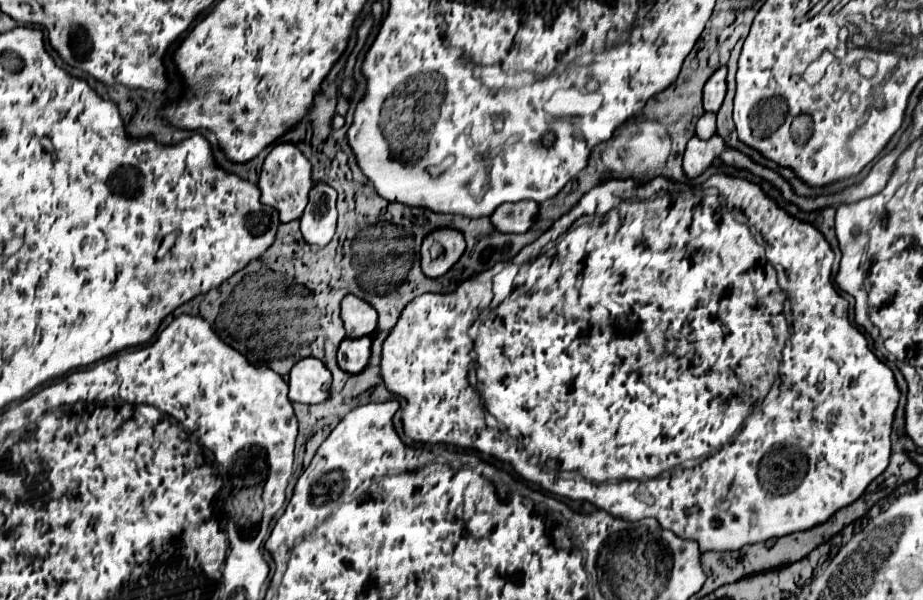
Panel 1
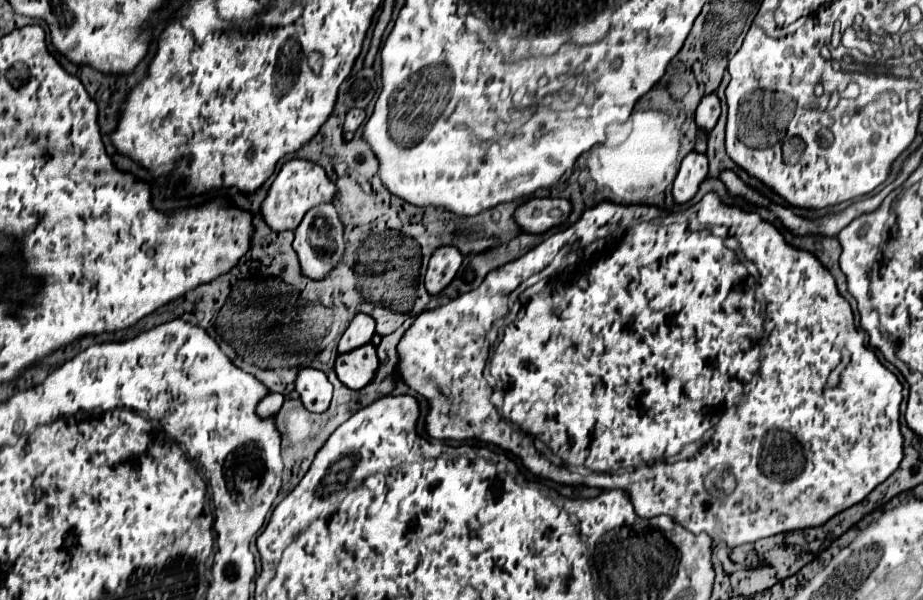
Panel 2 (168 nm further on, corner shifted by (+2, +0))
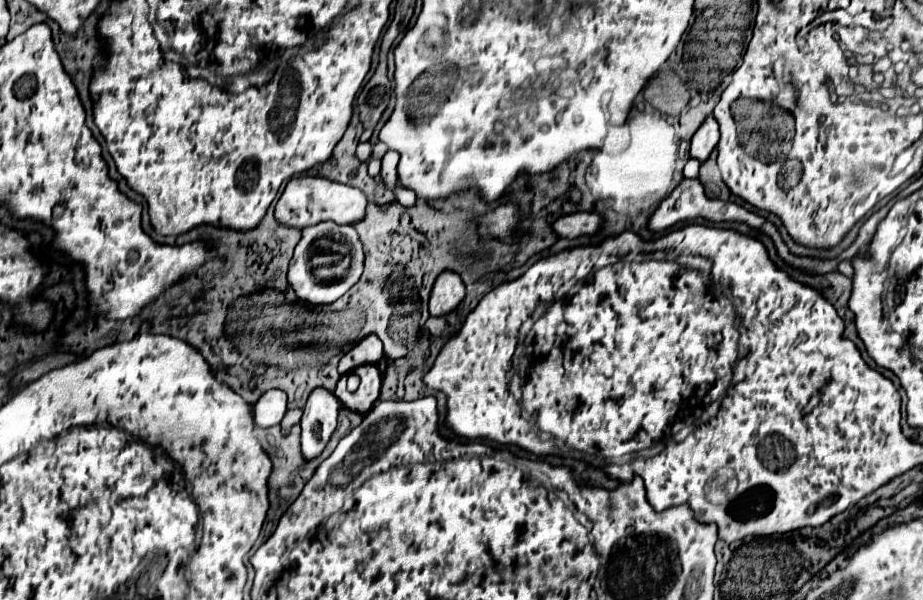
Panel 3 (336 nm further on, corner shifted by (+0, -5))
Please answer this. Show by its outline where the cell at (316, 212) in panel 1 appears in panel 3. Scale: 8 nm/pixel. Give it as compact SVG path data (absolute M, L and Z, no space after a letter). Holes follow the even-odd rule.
M319 222L303 230L295 254L289 266L289 284L297 292L297 298L311 304L331 304L341 298L361 276L363 272L363 250L359 236L349 224ZM309 248L309 250L307 250Z

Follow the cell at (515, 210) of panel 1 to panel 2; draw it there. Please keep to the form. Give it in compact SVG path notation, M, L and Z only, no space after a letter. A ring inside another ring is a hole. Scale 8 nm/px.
M531 199L521 205L521 211L515 213L515 221L527 233L545 233L551 227L559 227L567 221L571 213L571 203L567 199Z

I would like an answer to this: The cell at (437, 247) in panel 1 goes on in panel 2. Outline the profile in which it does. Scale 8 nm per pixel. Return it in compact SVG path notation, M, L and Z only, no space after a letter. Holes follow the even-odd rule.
M439 247L429 261L425 275L425 289L429 295L439 295L457 275L461 267L461 253L455 247Z

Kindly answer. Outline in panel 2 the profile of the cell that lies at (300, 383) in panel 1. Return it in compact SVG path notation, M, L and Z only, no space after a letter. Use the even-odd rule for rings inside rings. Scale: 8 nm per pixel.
M301 369L297 375L295 391L299 393L307 411L323 413L323 411L327 411L327 407L331 403L333 385L329 383L329 379L323 371Z

